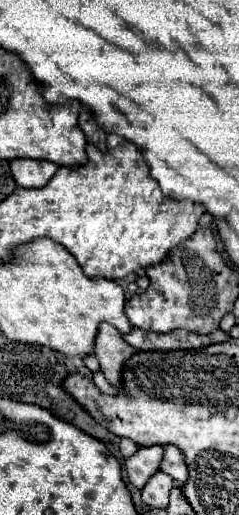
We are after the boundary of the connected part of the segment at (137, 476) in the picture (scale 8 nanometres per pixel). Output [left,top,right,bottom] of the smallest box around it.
[125,446,163,488]

